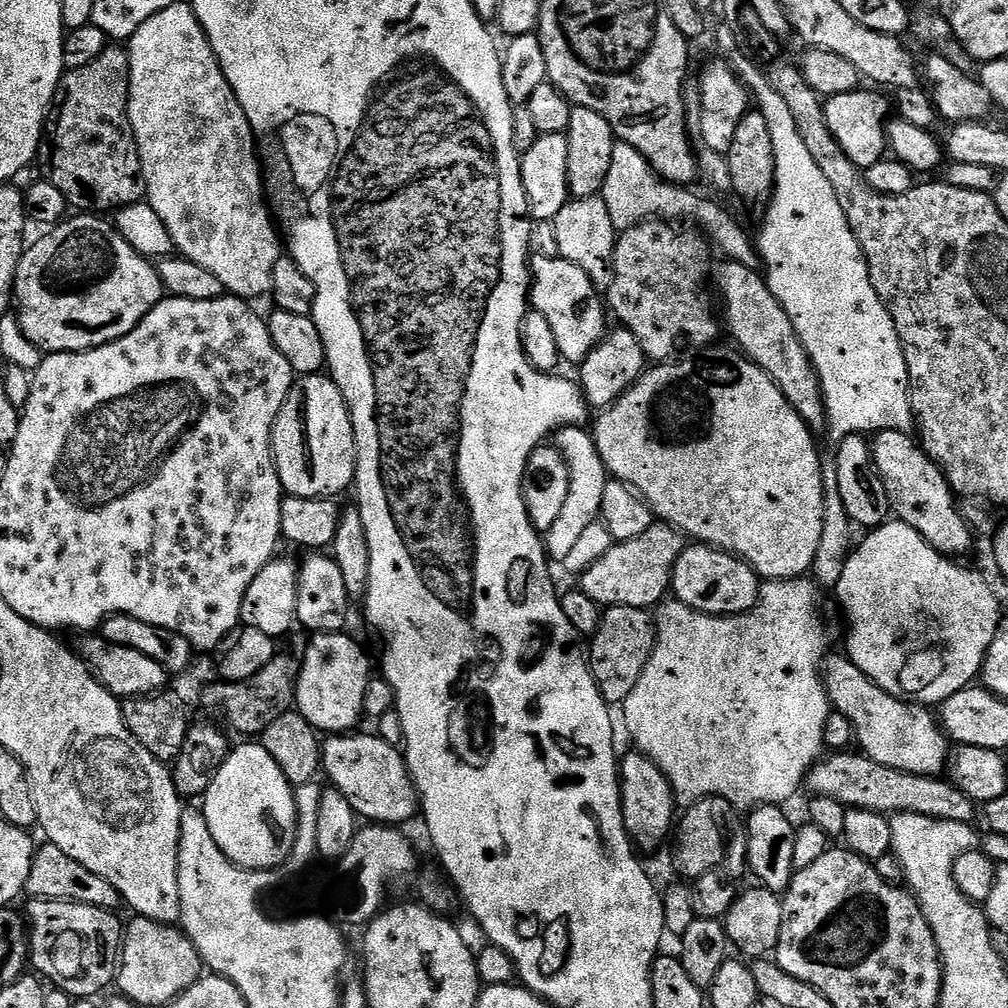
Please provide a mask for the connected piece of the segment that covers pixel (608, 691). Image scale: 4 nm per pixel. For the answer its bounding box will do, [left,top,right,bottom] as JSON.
[586,607,656,706]

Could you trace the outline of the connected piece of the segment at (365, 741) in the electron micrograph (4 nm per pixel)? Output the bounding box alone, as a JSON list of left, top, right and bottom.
[322,734,418,826]

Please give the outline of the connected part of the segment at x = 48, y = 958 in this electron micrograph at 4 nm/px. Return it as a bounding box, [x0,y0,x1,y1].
[24,898,124,999]

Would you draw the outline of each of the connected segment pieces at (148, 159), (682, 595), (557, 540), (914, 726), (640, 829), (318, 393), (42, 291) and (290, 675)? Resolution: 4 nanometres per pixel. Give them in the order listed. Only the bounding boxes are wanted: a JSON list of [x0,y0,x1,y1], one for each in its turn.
[[126,2,282,298],[670,542,761,616],[546,427,609,562],[822,654,950,776],[618,750,677,853],[272,375,356,498],[14,214,166,354],[204,654,298,738]]

